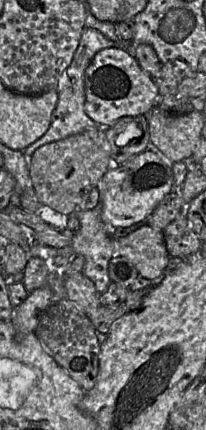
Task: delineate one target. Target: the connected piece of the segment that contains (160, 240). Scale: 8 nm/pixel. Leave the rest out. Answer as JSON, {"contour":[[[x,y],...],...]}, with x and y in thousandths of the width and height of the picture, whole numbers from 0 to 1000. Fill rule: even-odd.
{"contour":[[[699,521],[626,547],[583,553],[558,598],[592,593],[665,626],[675,642],[767,647],[820,607],[791,537]]]}

